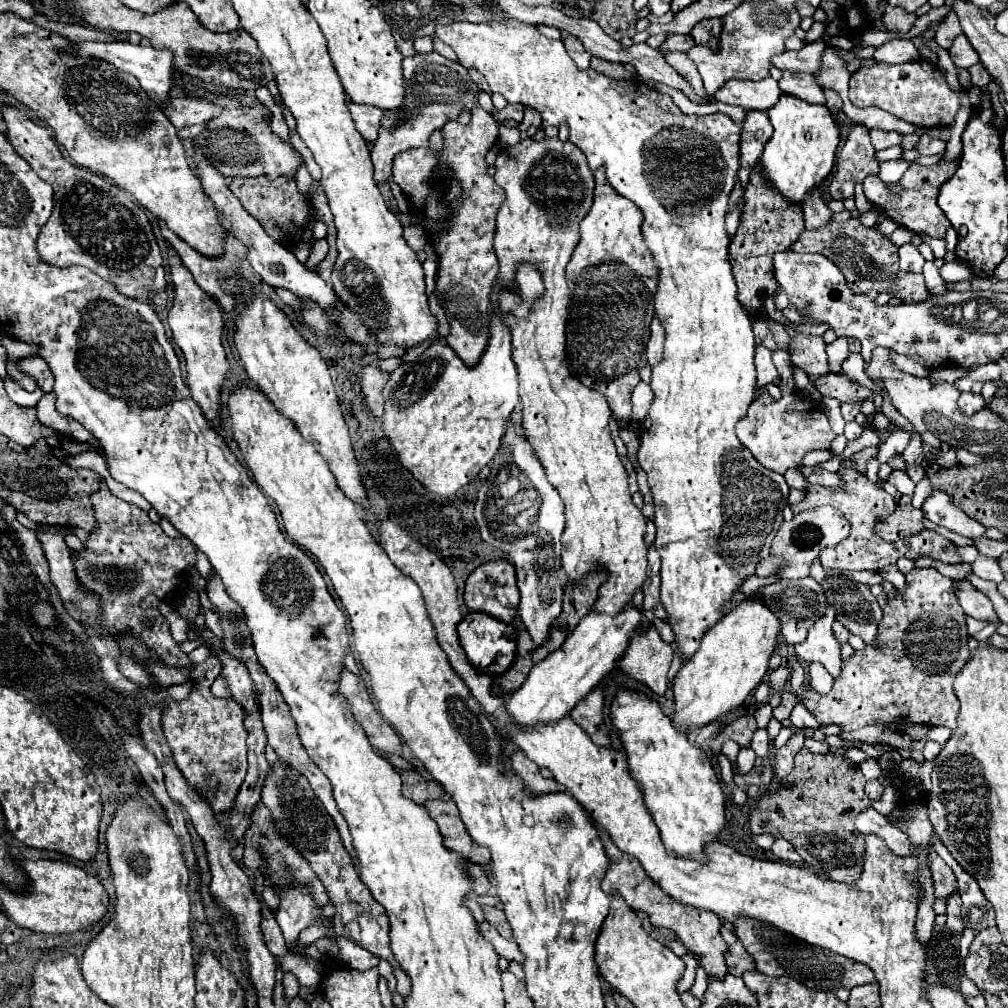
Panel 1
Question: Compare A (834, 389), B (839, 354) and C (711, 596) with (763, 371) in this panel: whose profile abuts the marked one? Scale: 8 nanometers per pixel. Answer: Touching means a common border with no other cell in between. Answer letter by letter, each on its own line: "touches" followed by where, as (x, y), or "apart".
A: apart
B: apart
C: touches (754, 367)

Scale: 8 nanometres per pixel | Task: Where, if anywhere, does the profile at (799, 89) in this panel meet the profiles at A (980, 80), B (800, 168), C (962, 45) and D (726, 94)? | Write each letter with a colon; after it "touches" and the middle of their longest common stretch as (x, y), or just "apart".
A: apart
B: touches (803, 99)
C: apart
D: touches (780, 87)

